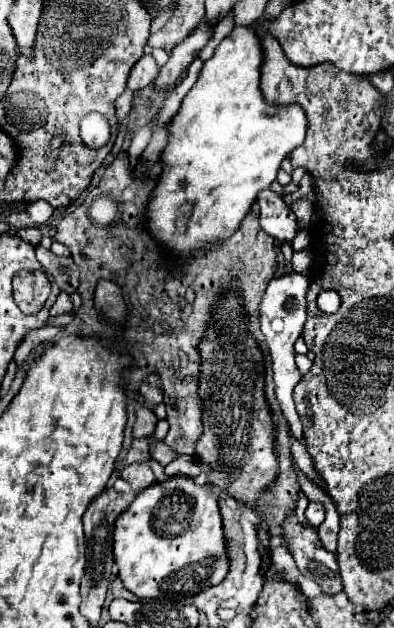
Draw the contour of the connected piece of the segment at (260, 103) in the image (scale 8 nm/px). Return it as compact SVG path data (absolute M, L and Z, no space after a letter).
M236 26L222 42L220 46L216 48L214 56L210 60L204 62L204 68L198 76L198 82L192 86L192 90L184 96L182 100L182 106L180 110L172 116L172 120L168 122L166 126L166 132L168 132L168 142L160 154L160 160L162 160L162 172L158 176L158 184L156 188L152 190L150 198L148 198L148 204L144 208L144 224L148 226L148 234L170 254L170 258L178 258L182 262L190 262L198 252L204 252L204 250L210 250L222 242L226 242L240 226L242 218L248 214L250 206L254 204L256 196L260 190L268 188L274 180L276 180L276 174L280 170L280 162L290 156L290 152L300 146L304 142L304 136L306 136L306 126L308 126L308 120L304 116L304 110L300 106L270 106L264 98L262 98L262 92L260 92L260 64L262 64L262 50L260 50L260 44L258 44L258 36L256 36L256 26Z

